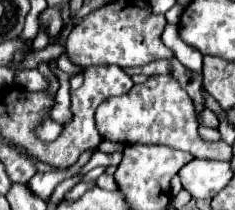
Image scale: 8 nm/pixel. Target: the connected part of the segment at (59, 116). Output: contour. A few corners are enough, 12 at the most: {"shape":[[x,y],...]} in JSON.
{"shape":[[50,62],[50,70],[60,80],[50,118],[60,126],[72,122],[70,112],[70,76],[58,70],[56,62]]}

